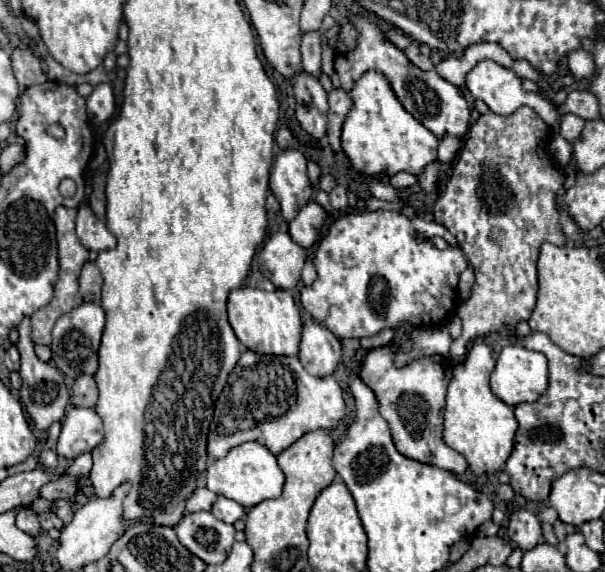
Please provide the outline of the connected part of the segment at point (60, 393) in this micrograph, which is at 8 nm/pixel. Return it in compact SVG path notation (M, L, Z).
M25 317L18 325L19 339L16 343L17 349L19 349L19 355L21 355L21 379L23 379L23 385L21 385L21 401L27 409L27 413L31 415L31 419L35 421L35 425L43 431L47 431L51 427L51 423L55 421L61 421L63 415L65 415L65 407L69 403L69 389L65 385L65 379L63 379L63 373L47 363L47 361L41 361L37 355L35 355L34 343L29 339L29 317Z

